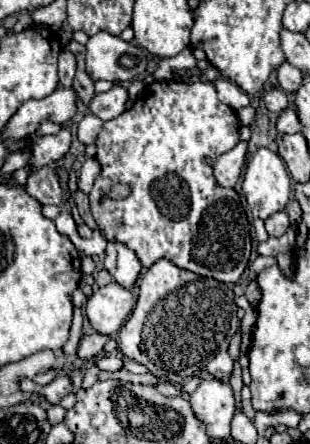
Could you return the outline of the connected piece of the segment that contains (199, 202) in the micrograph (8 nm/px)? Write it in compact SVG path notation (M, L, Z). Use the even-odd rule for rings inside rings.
M155 81L135 99L133 109L105 121L101 135L95 141L101 175L89 193L91 213L99 231L107 241L119 241L133 249L139 261L149 267L157 259L169 259L177 267L203 277L213 277L221 283L235 283L249 264L252 239L245 209L233 189L221 189L213 181L211 163L239 143L239 119L227 107L211 83ZM115 183L129 183L131 195L121 201L107 199L107 191Z

